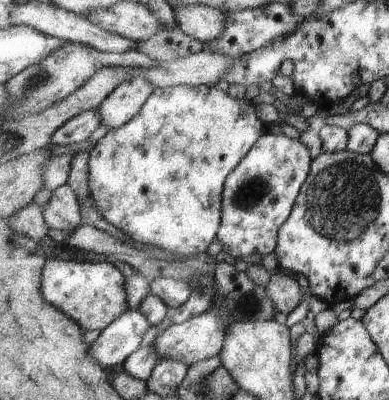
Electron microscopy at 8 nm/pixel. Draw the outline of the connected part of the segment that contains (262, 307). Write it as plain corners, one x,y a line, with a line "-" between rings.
220,262
214,273
219,292
214,297
214,305
202,315
190,318
183,324
172,324
163,332
158,333
154,340
160,360
173,359
179,362
194,365
203,359
210,359
220,355
225,347
225,339
229,325
234,322
248,320
272,320
276,315
277,307
268,295
265,286
259,286
246,272
239,272
234,264

